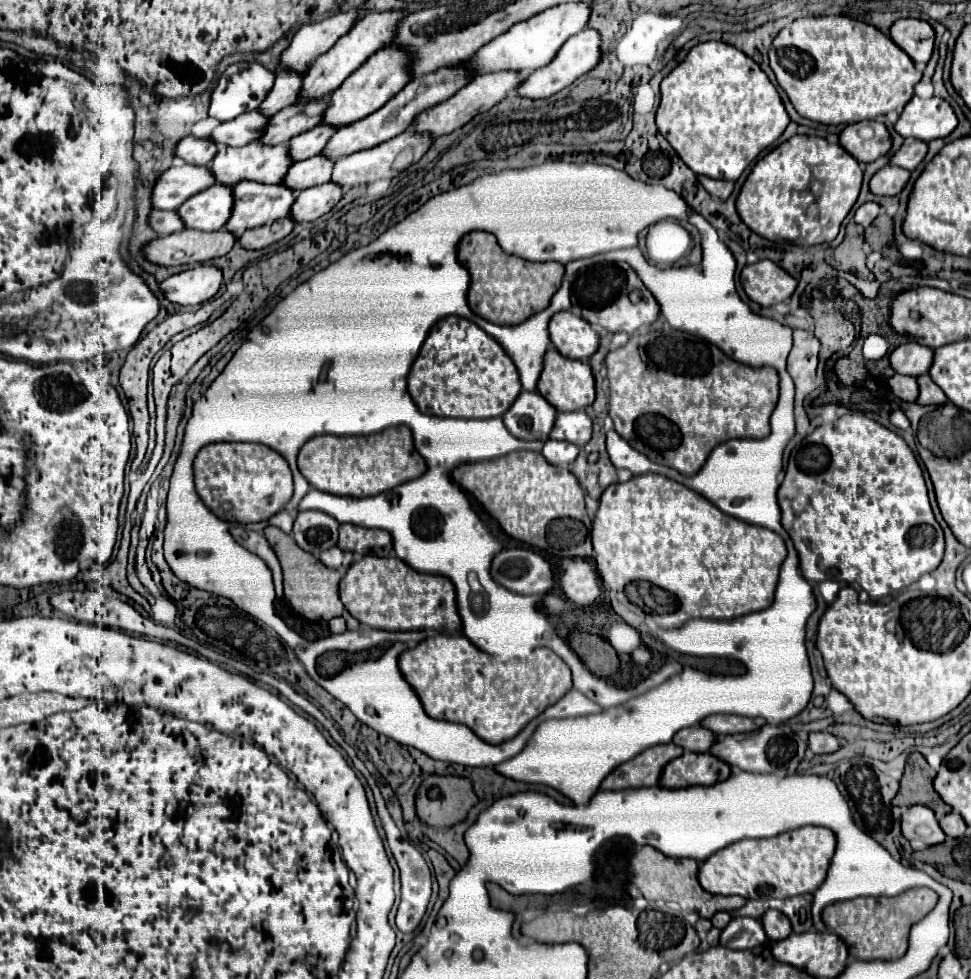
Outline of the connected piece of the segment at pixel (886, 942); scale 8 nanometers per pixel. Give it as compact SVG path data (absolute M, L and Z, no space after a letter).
M910 888L894 898L854 898L834 902L822 910L824 924L848 946L854 960L896 960L906 954L910 926L922 920L938 902L930 888Z

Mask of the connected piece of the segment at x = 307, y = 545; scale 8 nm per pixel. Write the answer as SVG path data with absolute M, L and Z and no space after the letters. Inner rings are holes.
M320 510L298 512L292 536L302 550L306 550L306 552L314 554L314 558L318 558L322 550L336 546L338 522Z

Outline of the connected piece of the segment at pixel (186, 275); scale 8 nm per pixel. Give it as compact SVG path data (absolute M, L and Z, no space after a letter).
M198 264L160 282L164 296L178 306L198 306L210 300L222 284L222 272L216 266Z

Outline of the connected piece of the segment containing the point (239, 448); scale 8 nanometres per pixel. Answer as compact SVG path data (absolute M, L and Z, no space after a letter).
M220 442L204 446L194 460L194 482L202 502L228 522L262 522L280 512L292 498L292 472L288 462L264 444Z

